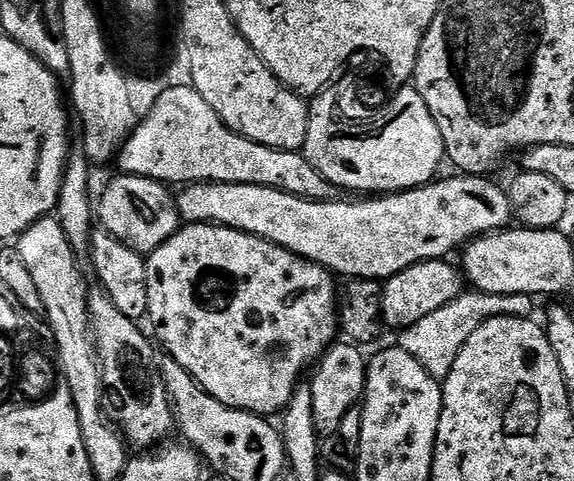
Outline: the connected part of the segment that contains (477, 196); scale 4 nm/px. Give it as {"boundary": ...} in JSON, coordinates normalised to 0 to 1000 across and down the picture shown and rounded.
{"boundary":[[[834,364],[793,366],[796,372],[761,370],[737,389],[713,397],[669,401],[660,410],[627,410],[622,422],[592,422],[561,414],[528,414],[497,397],[434,380],[329,380],[315,405],[305,407],[307,437],[322,466],[378,464],[382,472],[406,472],[437,489],[467,497],[510,522],[530,538],[547,543],[571,557],[587,574],[606,572],[613,580],[659,580],[674,584],[679,574],[700,568],[723,547],[744,538],[772,538],[786,532],[786,522],[807,516],[854,480],[883,474],[894,462],[892,420],[885,414],[883,395],[875,387],[862,389],[855,370]]]}

